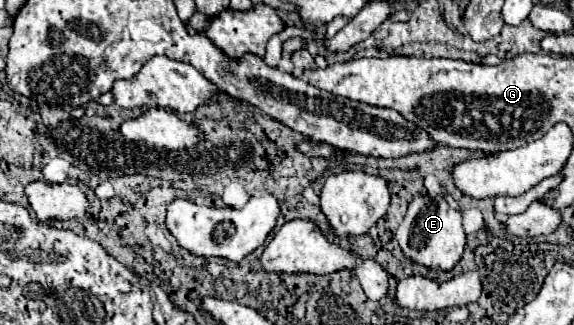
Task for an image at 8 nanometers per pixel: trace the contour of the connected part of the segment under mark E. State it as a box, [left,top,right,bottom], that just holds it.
[396,193,466,271]

